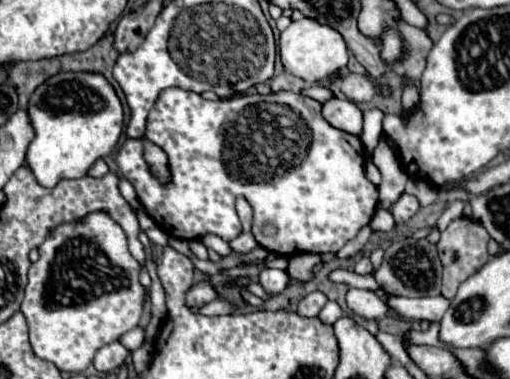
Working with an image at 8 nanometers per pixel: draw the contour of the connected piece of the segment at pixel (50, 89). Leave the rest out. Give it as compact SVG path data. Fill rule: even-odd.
M64 72L58 74L44 84L36 88L28 102L28 114L34 122L36 136L30 142L30 148L26 152L26 164L32 168L36 180L52 188L62 178L82 178L86 170L98 160L116 150L118 138L124 130L124 108L120 98L116 96L112 84L102 74L90 74L90 72Z

